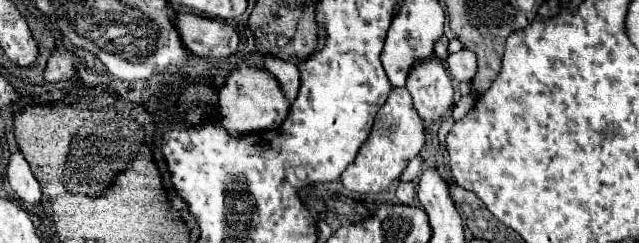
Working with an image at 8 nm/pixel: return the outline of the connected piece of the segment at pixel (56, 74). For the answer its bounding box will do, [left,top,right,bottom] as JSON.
[45,47,79,83]

